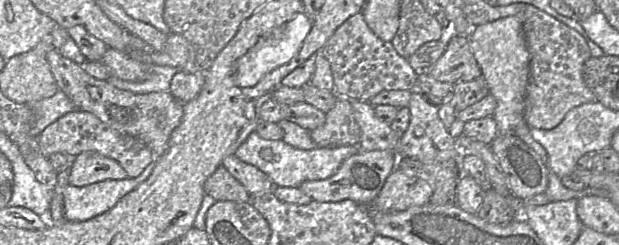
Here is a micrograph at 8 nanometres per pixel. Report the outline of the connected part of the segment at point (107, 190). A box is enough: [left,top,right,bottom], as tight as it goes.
[55,162,156,222]

